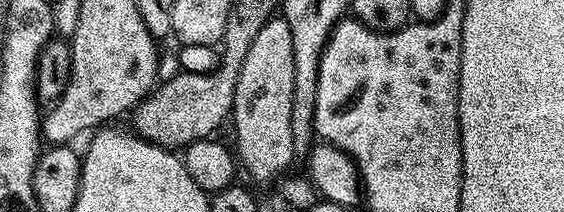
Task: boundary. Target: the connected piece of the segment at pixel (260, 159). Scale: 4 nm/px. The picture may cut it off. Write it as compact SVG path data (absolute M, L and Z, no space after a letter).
M273 16L268 23L254 36L250 44L250 52L246 52L246 60L242 60L240 74L236 77L234 104L230 115L230 126L236 129L236 146L234 154L239 165L256 182L272 182L285 173L284 170L294 162L294 132L291 128L292 109L294 108L294 36L290 32L290 24L282 16Z

